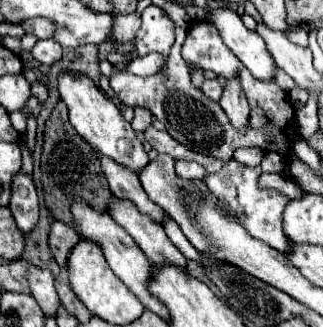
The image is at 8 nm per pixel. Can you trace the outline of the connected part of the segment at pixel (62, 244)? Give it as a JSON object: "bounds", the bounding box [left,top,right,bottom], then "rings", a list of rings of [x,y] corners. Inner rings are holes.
{"bounds":[50,220,80,268],"rings":[[[54,220],[52,230],[50,230],[50,250],[58,262],[60,268],[66,268],[68,264],[68,254],[70,250],[80,242],[80,236],[74,228]]]}

